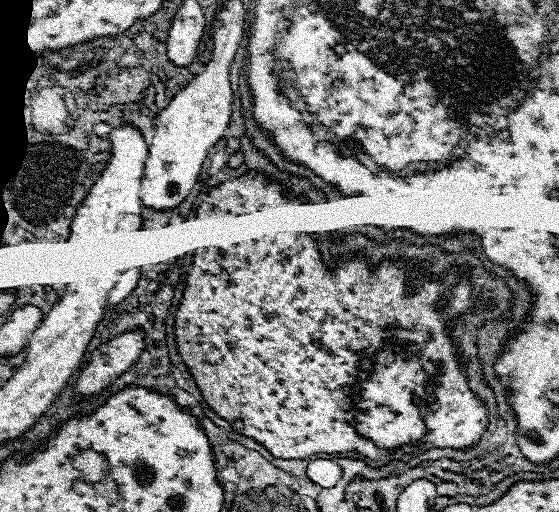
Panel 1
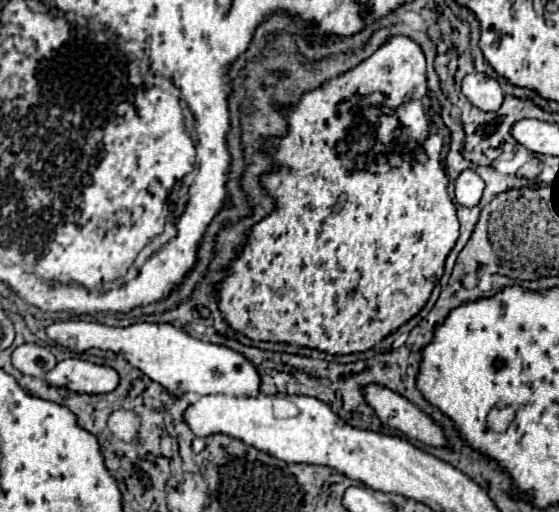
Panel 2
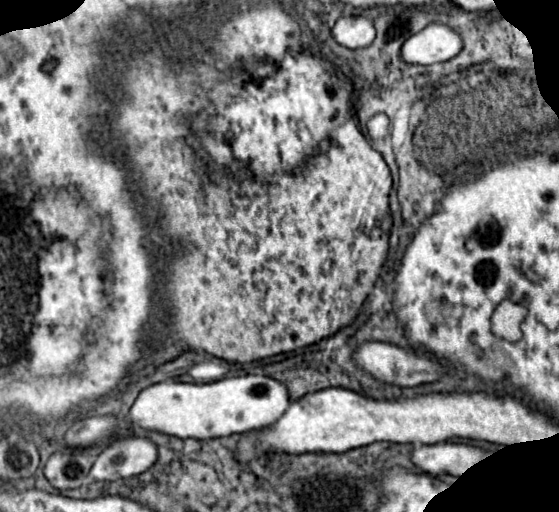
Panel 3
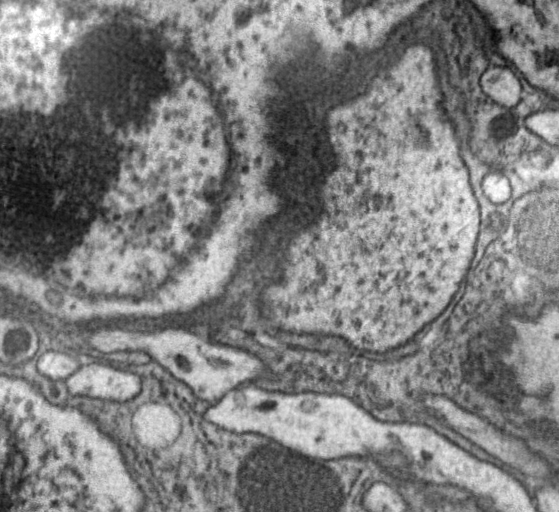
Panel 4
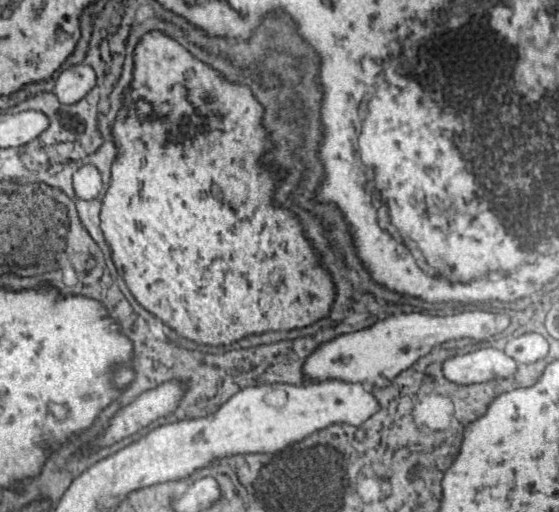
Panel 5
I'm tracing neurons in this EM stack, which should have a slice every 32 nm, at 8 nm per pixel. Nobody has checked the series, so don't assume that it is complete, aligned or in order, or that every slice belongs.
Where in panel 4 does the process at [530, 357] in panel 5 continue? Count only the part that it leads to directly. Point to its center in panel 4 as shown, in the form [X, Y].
[58, 367]

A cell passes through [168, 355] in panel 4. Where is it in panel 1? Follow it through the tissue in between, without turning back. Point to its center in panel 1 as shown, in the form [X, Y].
[199, 115]

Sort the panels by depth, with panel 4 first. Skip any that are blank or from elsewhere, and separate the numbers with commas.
4, 5, 2, 1, 3

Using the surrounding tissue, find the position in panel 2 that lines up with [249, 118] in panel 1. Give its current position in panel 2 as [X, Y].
[157, 301]

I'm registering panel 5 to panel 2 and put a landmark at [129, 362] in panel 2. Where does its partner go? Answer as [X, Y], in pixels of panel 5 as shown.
[429, 350]

